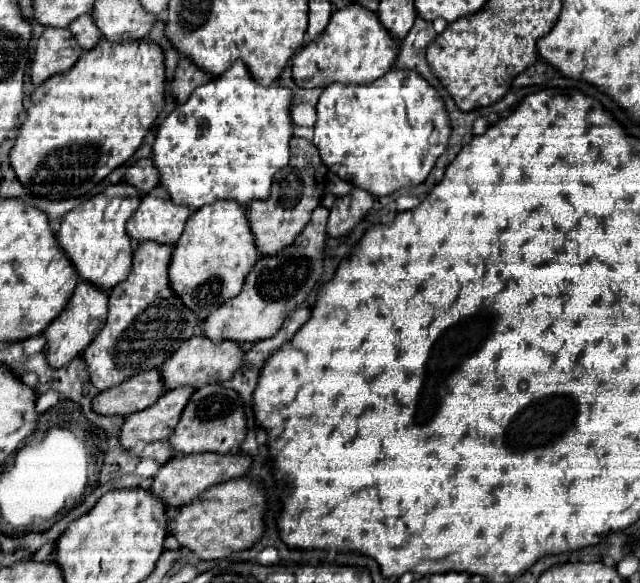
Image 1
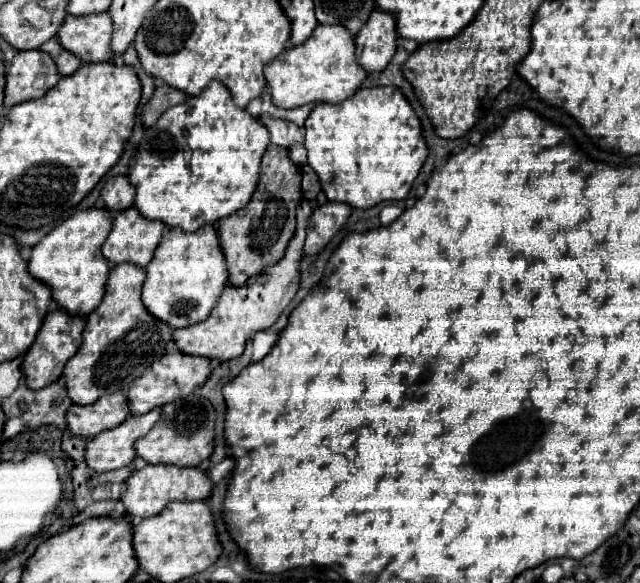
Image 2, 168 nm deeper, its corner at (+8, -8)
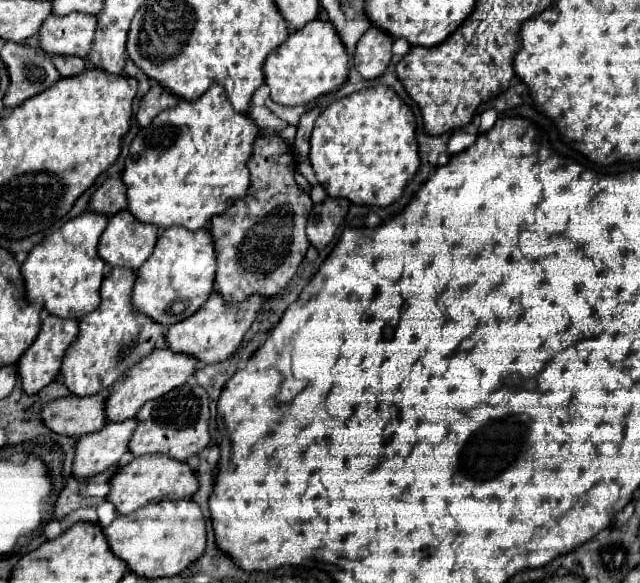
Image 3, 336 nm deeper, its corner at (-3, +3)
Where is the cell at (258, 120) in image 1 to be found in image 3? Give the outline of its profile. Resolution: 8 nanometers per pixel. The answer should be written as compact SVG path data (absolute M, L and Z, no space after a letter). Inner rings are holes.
M214 83L196 101L180 101L176 107L162 111L146 129L140 129L130 143L130 153L122 171L128 211L136 217L136 221L162 229L180 225L190 231L198 231L206 227L216 213L224 213L228 205L246 195L250 183L246 161L252 155L252 143L256 137L258 127L248 119L248 115L232 109L218 83Z

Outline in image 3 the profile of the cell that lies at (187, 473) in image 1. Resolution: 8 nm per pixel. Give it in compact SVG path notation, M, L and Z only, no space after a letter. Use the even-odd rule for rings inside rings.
M142 455L132 459L126 467L120 467L112 475L106 499L116 507L120 515L128 515L148 503L158 503L164 499L168 501L188 499L196 493L196 489L198 489L198 477L186 463L168 459L166 455Z

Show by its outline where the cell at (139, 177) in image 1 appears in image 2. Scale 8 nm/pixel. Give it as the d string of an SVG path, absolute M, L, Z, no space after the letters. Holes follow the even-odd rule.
M115 176L105 184L103 190L105 208L111 212L121 212L129 206L133 206L133 188L129 188L129 180L125 176Z

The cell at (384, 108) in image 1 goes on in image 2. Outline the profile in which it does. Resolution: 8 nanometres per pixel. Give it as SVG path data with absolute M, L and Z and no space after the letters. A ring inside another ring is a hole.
M393 86L361 88L341 104L321 102L305 120L305 130L307 164L317 172L323 192L331 202L345 202L355 208L371 208L385 200L403 200L411 192L411 186L429 154L421 120L413 112L405 94Z

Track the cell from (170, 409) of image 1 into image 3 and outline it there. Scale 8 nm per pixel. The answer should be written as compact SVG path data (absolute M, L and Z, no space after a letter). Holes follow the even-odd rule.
M136 421L106 423L100 431L76 439L76 455L72 475L76 479L90 479L110 467L116 467L120 457L128 451L128 439L136 429Z

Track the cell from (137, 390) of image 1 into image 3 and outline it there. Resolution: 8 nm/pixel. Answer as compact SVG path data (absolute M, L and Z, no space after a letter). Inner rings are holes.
M68 395L54 399L40 411L40 421L54 433L66 437L82 437L86 433L98 431L106 423L104 395L76 397Z

